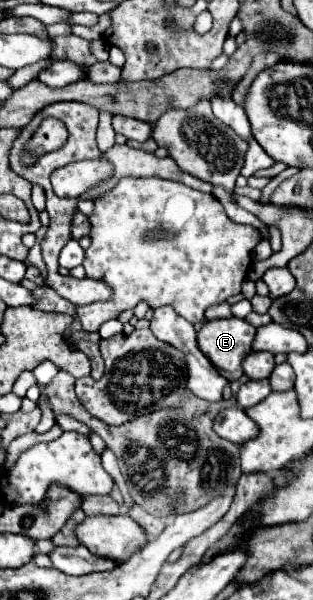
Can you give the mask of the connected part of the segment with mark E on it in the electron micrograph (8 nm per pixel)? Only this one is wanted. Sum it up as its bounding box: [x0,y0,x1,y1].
[197,317,255,381]

